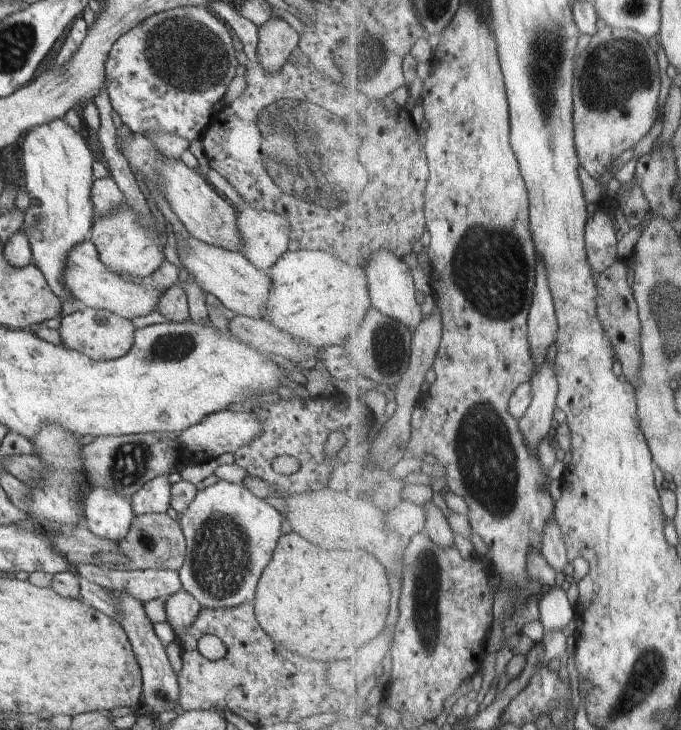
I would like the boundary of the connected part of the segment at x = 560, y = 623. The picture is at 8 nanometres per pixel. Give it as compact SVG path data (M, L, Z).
M556 584L540 601L540 613L544 633L558 630L567 633L568 626L577 618L577 606L572 604L568 592Z

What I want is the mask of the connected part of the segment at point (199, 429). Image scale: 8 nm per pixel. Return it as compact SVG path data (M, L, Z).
M220 410L204 417L198 424L189 426L186 430L181 431L177 438L180 448L188 448L192 454L194 452L204 452L211 459L216 459L216 456L225 456L236 452L238 448L242 448L255 438L260 436L262 432L262 422L252 416L251 412L232 412L232 410Z

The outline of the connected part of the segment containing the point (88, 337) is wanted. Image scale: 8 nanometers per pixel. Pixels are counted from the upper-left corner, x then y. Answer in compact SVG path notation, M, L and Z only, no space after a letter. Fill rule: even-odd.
M81 307L77 312L60 318L55 327L62 345L97 361L114 360L128 354L134 342L134 332L137 329L131 319L107 310L94 310L88 307Z

